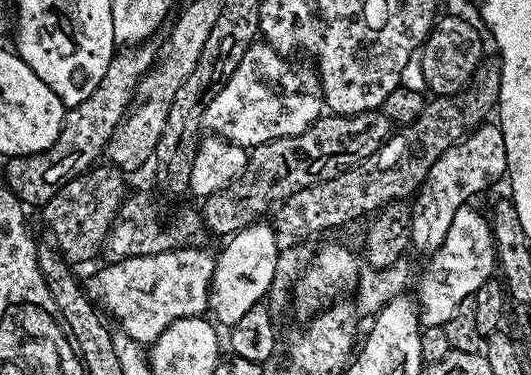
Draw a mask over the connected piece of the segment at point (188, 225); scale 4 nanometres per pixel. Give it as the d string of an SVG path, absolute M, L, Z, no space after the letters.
M139 191L128 194L122 203L121 226L123 232L116 230L110 234L106 242L103 257L106 262L121 262L131 256L158 255L159 252L176 250L204 250L211 241L208 227L205 226L204 216L197 210L185 210L183 217L177 217L161 228L159 223L160 200L152 193Z

